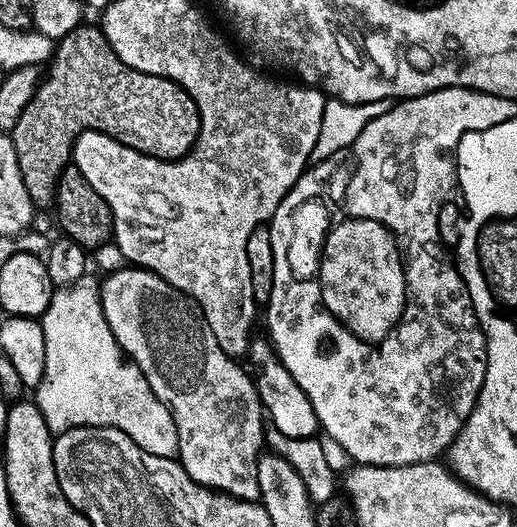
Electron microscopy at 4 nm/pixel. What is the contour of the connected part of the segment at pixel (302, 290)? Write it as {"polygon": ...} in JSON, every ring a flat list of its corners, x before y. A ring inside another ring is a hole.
{"polygon":[[349,220,346,226,338,230,329,229,324,258,328,262,337,261,336,266,340,270,348,269,356,273,353,274,356,277,340,276,340,294,344,294,348,286,362,285,360,276,369,272,374,275,376,286,366,291,368,303,364,318,376,318,376,322,364,322,364,326,356,322,356,332,350,332,338,314,328,308,326,276,298,266,297,257,278,260,274,264,274,288,266,304,272,348,302,392,306,392,320,421,320,430,327,437,338,440,338,444,350,452,353,463,362,466,413,466,419,462,431,462,447,451,466,424,476,397,480,395,486,372,488,353,484,347,484,333,476,315,476,305,472,302,472,290,464,283,456,266,446,274,433,270,412,270,412,294,416,294,416,306,408,310,408,322,396,330,396,314,402,304,402,274,394,252,403,247,402,236,396,228,382,228,382,224,378,224,363,231,364,243,360,243,355,238,357,230,358,224,354,220],[356,334,360,334,360,338,368,338,368,342,380,342,381,350,376,355,369,352,362,354,363,361,368,364,364,374,344,375,340,367,340,338,355,347,358,345]]}

